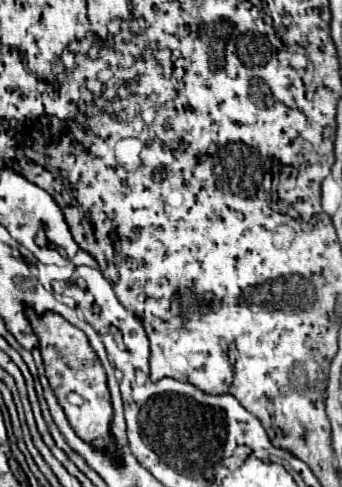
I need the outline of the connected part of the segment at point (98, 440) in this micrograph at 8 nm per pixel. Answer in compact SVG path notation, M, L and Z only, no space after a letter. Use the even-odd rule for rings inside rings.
M30 313L30 321L40 339L46 377L60 405L64 407L72 429L84 441L92 441L96 449L108 449L112 443L108 437L108 421L112 421L112 403L106 385L106 373L94 349L90 347L88 337L58 313L44 313L42 317ZM104 437L108 437L108 441L104 441Z

